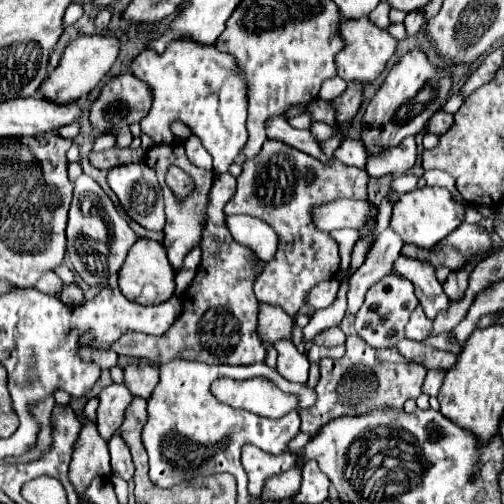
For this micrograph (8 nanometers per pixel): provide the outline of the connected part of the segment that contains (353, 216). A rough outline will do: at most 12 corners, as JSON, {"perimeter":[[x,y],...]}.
{"perimeter":[[335,200],[313,210],[323,232],[359,230],[377,218],[367,200]]}

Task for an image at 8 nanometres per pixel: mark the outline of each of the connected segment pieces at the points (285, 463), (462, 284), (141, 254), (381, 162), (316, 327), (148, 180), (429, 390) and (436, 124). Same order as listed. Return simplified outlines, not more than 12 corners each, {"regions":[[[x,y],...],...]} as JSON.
{"regions":[[[247,444],[241,454],[249,494],[261,498],[275,474],[299,464],[299,454],[269,454]],[[471,270],[451,272],[443,284],[453,302],[465,296]],[[139,238],[119,272],[131,302],[173,296],[175,272],[163,244]],[[415,138],[369,158],[371,178],[403,174],[417,160]],[[347,284],[329,308],[317,310],[303,328],[305,340],[341,324]],[[147,164],[115,166],[107,182],[147,230],[165,224],[163,192]],[[429,370],[425,394],[437,396],[445,370]],[[439,112],[429,120],[427,130],[441,136],[453,124],[453,114]]]}

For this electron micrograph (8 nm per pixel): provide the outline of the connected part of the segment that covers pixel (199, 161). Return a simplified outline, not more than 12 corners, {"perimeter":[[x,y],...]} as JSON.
{"perimeter":[[197,136],[185,142],[187,158],[211,170],[211,156]]}

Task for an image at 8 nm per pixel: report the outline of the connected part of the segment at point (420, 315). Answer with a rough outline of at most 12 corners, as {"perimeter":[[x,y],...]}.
{"perimeter":[[423,308],[413,312],[405,326],[405,338],[425,342],[433,324]]}

